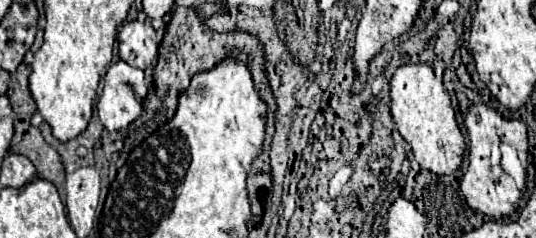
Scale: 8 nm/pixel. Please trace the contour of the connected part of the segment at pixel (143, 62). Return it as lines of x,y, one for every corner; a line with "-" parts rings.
124,23
122,31
118,33
118,51
120,59
124,59
128,65
138,69
150,67
158,53
156,31
150,23

